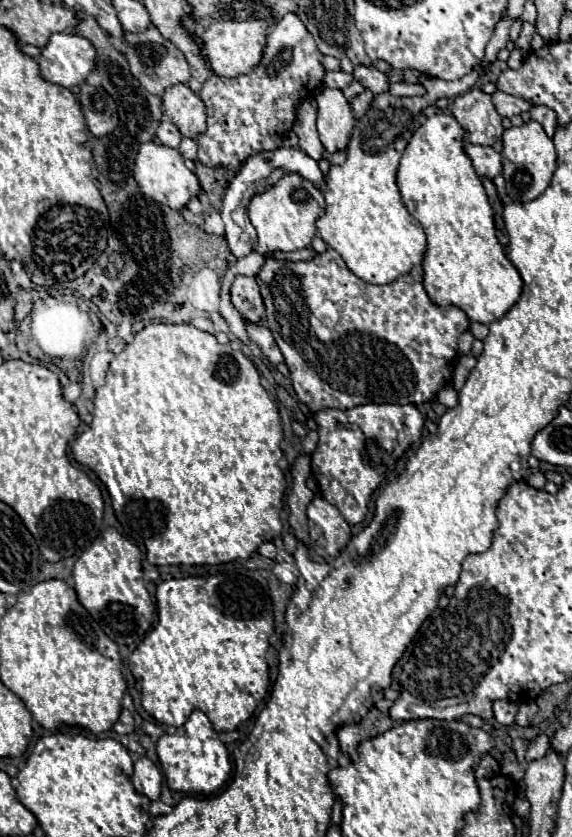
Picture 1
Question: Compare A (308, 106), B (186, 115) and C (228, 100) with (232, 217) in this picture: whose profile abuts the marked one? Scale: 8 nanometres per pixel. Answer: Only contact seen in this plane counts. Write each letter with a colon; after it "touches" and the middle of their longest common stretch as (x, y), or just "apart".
A: touches (307, 154)
B: apart
C: touches (255, 154)

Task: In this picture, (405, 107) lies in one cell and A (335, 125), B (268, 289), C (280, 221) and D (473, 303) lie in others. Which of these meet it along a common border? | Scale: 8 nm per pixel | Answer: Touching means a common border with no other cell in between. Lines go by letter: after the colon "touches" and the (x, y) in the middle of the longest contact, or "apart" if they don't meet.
A: touches (350, 135)
B: touches (359, 276)
C: touches (323, 210)
D: touches (402, 199)

